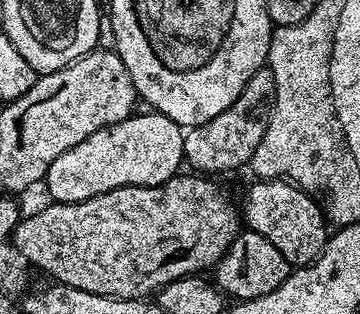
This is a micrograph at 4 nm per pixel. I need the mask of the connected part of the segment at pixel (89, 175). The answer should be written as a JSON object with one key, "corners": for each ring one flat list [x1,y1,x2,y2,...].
{"corners":[[132,113,125,121,97,129,97,133,85,137,81,145,73,145,73,149,61,153,61,157,57,157,53,165,49,165,45,188,47,187,50,198,56,203,80,203,89,197,97,197,101,193,122,187,160,187,165,181,176,178,184,166,184,134,184,128,169,121,169,117,158,113,145,116]]}

